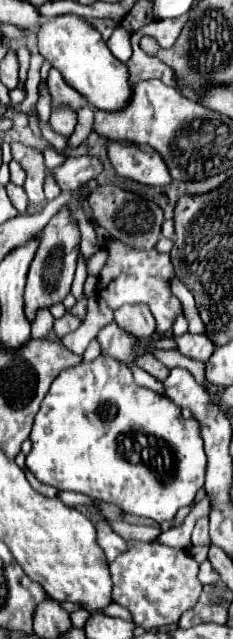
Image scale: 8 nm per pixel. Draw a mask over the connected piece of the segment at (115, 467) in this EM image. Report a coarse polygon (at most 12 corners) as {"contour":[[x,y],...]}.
{"contour":[[113,357],[65,369],[27,469],[171,521],[205,483],[199,421]]}

